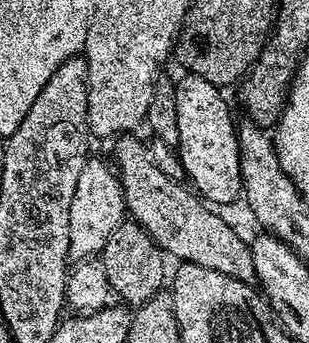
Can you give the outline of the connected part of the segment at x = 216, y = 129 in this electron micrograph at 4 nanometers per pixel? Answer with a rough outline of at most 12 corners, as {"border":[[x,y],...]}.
{"border":[[215,83],[177,84],[182,165],[213,204],[244,187],[238,131]]}

